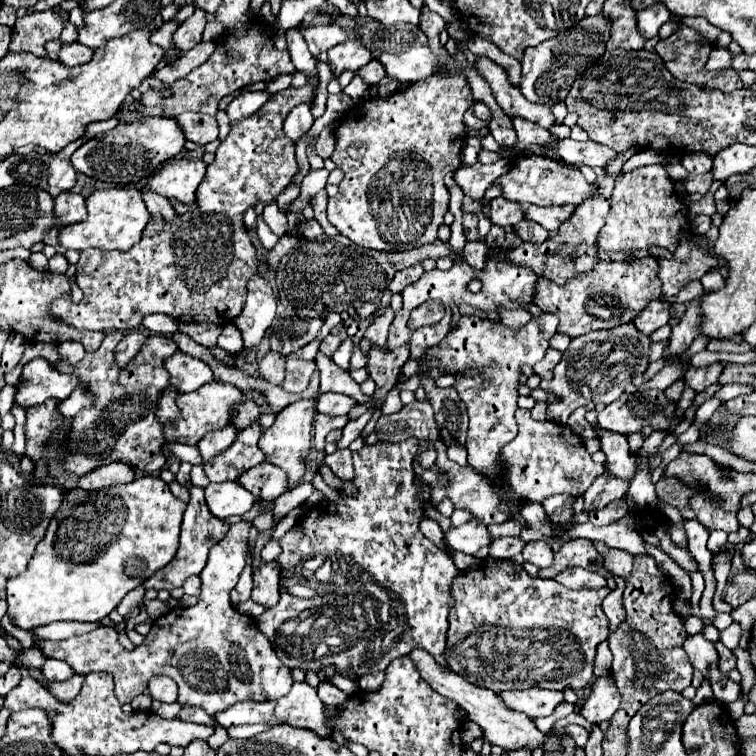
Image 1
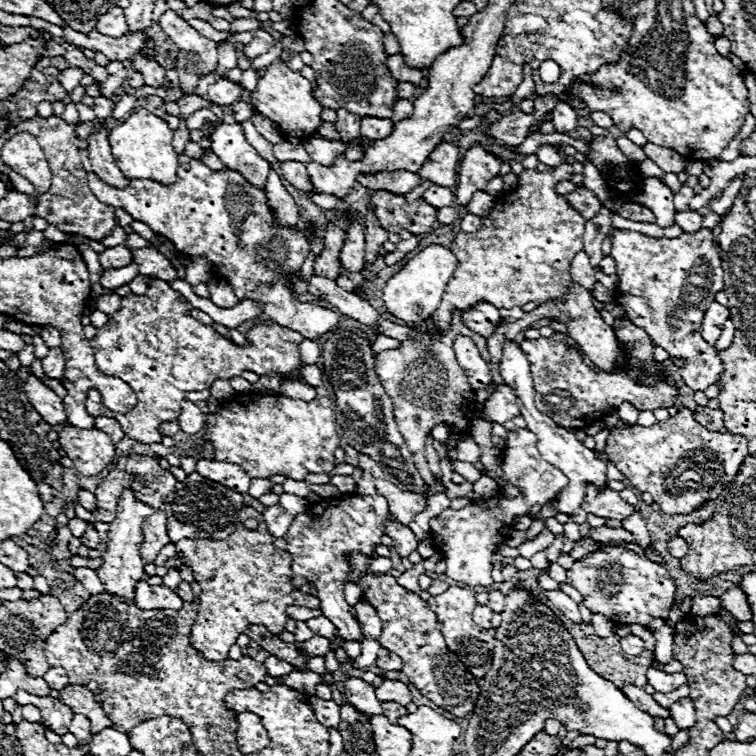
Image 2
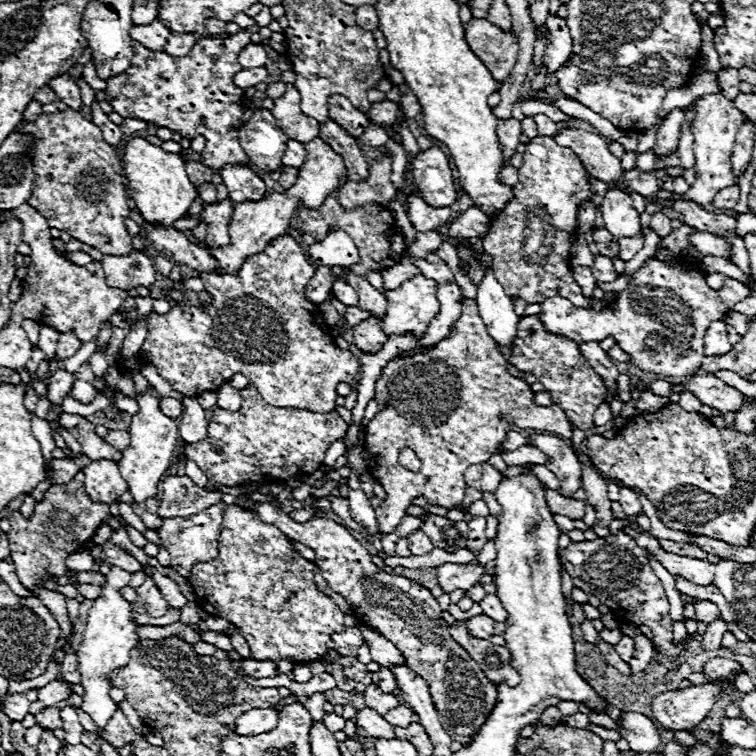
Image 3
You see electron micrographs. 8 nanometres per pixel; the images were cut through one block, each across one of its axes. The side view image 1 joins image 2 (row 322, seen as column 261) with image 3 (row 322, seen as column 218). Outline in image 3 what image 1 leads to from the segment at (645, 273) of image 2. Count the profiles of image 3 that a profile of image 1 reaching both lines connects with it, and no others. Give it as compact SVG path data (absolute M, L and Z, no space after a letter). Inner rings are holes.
M652 258L650 262L646 262L638 268L638 272L634 274L628 288L624 292L620 292L618 298L614 302L610 302L602 312L576 308L576 306L572 306L570 300L564 300L560 296L560 298L544 300L540 304L542 310L538 316L548 332L568 336L570 340L576 340L578 344L590 342L590 340L598 342L598 340L606 338L608 334L614 336L616 342L632 356L632 362L642 370L650 370L650 372L664 374L664 376L692 376L700 368L700 362L704 358L704 332L708 330L712 320L722 318L736 302L748 298L750 288L734 278L724 278L724 286L720 290L712 290L706 284L706 274L698 266L698 262L684 262L682 260L680 266L682 268L678 268L678 266L672 268L666 262Z

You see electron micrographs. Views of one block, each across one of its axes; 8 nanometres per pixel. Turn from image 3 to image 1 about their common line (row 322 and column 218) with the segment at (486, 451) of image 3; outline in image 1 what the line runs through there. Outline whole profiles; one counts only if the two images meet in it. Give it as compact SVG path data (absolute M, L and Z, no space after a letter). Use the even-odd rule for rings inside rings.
M250 424L244 428L244 432L238 432L236 440L228 450L224 450L220 456L214 456L212 460L204 462L204 472L210 482L226 482L226 480L238 480L242 472L248 468L254 468L256 464L262 464L266 458L258 448L258 438L262 434L260 424Z

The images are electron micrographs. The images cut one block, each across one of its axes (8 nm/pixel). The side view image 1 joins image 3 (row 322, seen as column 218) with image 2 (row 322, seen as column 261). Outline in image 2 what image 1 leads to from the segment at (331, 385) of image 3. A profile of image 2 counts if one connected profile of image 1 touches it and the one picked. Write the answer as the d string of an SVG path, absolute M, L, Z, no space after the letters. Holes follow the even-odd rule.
M154 278L148 288L148 314L146 294L128 294L126 298L122 298L122 308L110 314L108 324L96 330L96 336L90 340L90 344L94 348L98 370L106 376L114 376L130 384L138 396L138 404L128 414L114 414L102 404L102 396L90 396L88 392L86 410L92 416L114 416L128 438L150 444L162 440L158 432L158 426L162 422L178 418L178 404L182 402L184 392L208 390L210 384L218 378L230 380L234 376L240 376L244 370L250 370L258 376L276 374L286 380L304 382L304 362L300 360L302 336L298 332L292 332L278 324L258 324L244 334L248 342L240 346L218 334L214 328L188 316L190 308L190 302L160 278ZM150 312L164 316L160 316L162 320L152 320ZM152 322L162 326L154 328L150 326Z

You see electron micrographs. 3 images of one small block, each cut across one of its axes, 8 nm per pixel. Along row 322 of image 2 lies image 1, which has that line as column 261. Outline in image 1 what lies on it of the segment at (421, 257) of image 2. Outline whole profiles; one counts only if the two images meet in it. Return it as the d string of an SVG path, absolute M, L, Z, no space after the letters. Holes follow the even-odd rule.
M212 382L212 384L204 384L202 388L194 390L194 392L178 392L176 396L176 406L180 408L180 420L172 420L172 424L164 424L162 430L164 430L164 440L168 444L174 444L174 442L180 442L180 444L198 444L206 432L212 432L212 430L220 430L224 428L230 420L236 424L238 430L246 428L252 420L258 420L260 418L260 406L254 404L252 400L248 400L238 388L232 388L230 384L224 384L224 382ZM238 404L238 416L232 420L230 418L230 406Z

